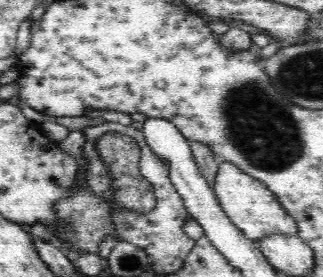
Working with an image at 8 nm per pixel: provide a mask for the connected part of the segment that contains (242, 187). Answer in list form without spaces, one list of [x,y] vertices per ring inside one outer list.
[[[226,160],[218,163],[213,192],[228,219],[250,240],[256,241],[270,235],[296,235],[296,220],[280,205],[277,196],[262,181],[242,171]]]

